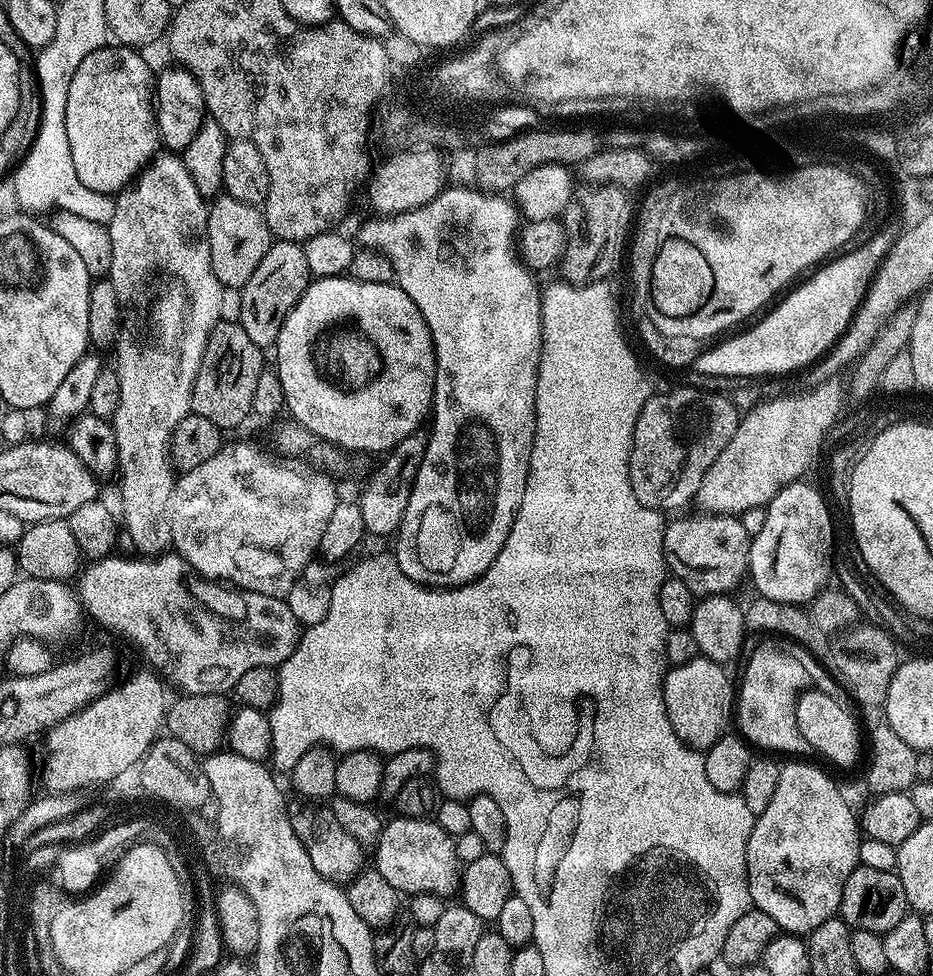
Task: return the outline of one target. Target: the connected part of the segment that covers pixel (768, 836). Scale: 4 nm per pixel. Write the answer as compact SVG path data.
M788 762L778 774L778 786L770 798L770 806L756 817L746 846L748 889L755 911L764 913L777 929L793 934L807 934L822 922L837 915L842 902L842 886L860 863L858 846L862 839L858 816L852 813L840 788L820 768L804 762Z

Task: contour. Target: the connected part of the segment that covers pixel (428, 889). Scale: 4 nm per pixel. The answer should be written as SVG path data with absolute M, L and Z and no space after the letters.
M399 814L393 815L393 817L393 820L389 819L385 823L382 834L377 838L374 845L376 871L380 872L382 878L386 878L386 882L390 882L390 886L394 886L397 892L407 894L409 897L418 894L434 894L445 898L455 897L460 887L462 871L460 860L455 854L455 839L450 834L446 834L446 830L442 830L442 826L438 826L435 819L419 820Z

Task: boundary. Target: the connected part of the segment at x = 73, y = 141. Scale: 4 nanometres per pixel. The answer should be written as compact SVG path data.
M105 46L86 54L86 59L74 70L74 78L70 78L70 94L66 94L66 138L70 138L70 158L74 158L74 174L78 174L82 186L90 186L95 192L119 194L135 181L141 170L148 166L148 161L157 155L161 147L160 131L156 128L156 109L154 107L154 72L148 69L148 64L139 56L132 46Z

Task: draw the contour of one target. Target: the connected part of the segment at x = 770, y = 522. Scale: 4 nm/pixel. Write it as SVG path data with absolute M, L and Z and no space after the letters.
M797 482L795 484L787 484L782 491L777 494L774 499L765 507L765 522L763 523L762 530L754 537L751 537L752 545L750 546L750 554L748 555L748 576L752 580L751 587L755 589L761 597L766 599L773 599L774 602L807 605L815 598L820 592L820 581L824 580L825 573L828 570L828 552L829 545L829 528L828 521L832 519L831 516L826 516L824 505L820 502L820 497L823 492L812 492L813 486L809 482Z

